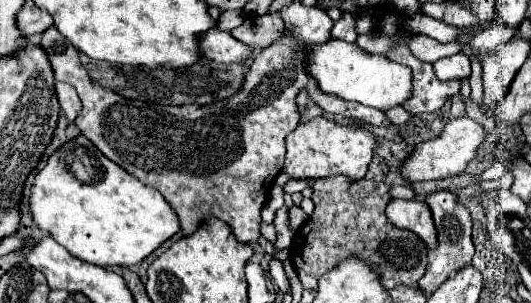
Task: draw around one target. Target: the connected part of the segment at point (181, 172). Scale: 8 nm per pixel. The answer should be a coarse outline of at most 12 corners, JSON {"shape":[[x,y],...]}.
{"shape":[[54,27],[74,121],[164,195],[184,235],[260,237],[300,125],[304,43],[288,31],[230,99],[136,105],[88,79]]}

